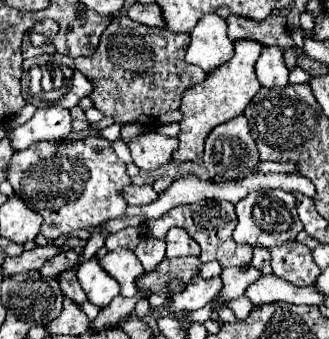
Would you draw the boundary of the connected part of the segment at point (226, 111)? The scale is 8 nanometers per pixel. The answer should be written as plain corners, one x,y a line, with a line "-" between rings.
236,40
234,48
236,48
236,54
232,56
232,60
228,60
228,64
214,68
212,72
206,74
204,82
184,90
182,106
180,106
182,120
180,120
180,134
178,134
180,148
174,154
174,158
180,162
190,162
190,160
200,158
204,152
204,140
206,140
208,132
214,126
242,114
246,104
260,90
260,84
258,84
256,74
254,74
254,64
260,58
264,44
256,44
256,40

